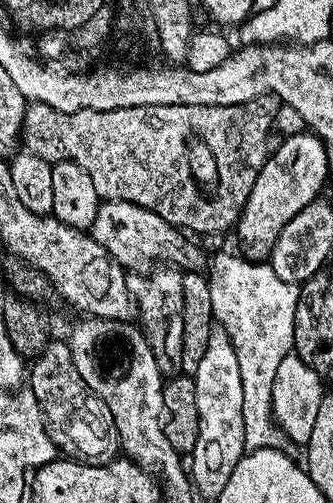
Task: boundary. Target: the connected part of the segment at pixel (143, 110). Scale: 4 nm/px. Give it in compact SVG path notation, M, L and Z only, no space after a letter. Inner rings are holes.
M275 94L234 106L138 105L108 112L56 112L46 104L32 102L25 112L23 143L48 163L64 157L79 164L91 177L101 201L136 204L184 232L214 234L233 229L242 217L259 170L269 158L269 136L280 106ZM192 134L198 134L194 136L212 150L216 159L216 196L201 196L195 179L188 176L186 141Z

